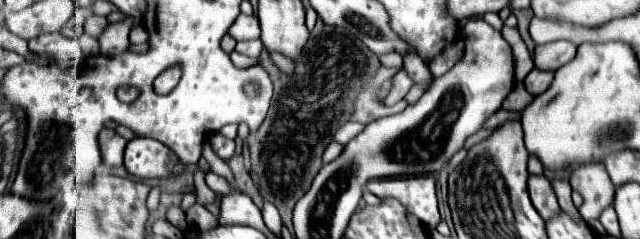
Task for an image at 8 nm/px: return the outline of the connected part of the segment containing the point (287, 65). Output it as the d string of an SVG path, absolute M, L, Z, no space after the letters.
M273 52L271 54L271 58L273 60L273 62L275 63L275 65L277 65L277 67L285 74L291 76L294 73L294 62L285 57L284 55L278 53L278 52Z

